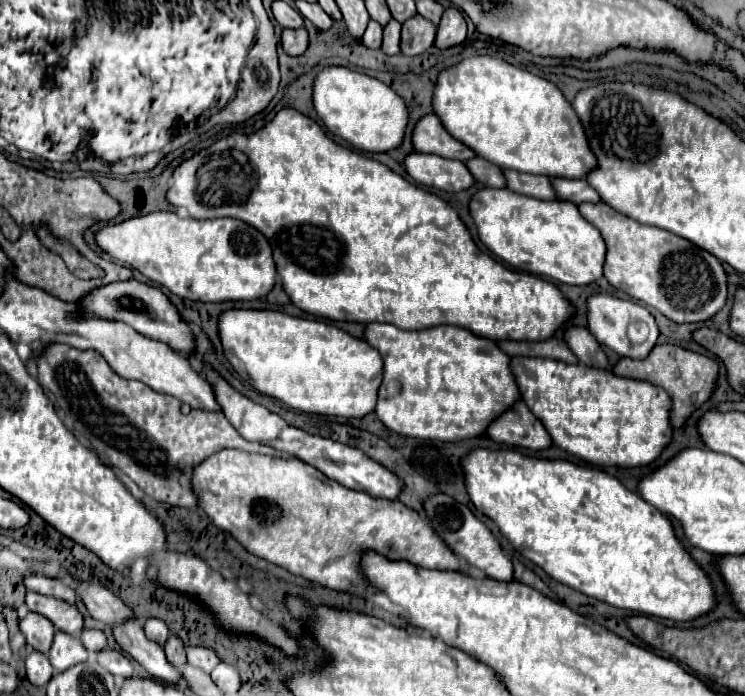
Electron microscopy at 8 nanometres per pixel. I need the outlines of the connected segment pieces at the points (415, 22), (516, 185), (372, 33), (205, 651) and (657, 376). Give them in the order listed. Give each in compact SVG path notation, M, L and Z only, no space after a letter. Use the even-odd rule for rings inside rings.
M420 15L408 19L402 25L402 43L400 43L402 55L416 57L424 53L434 43L434 37L436 37L436 27L428 19Z
M504 171L504 175L508 181L508 189L512 189L516 193L544 199L544 201L558 199L550 179L544 175L530 175L530 173L520 173L520 171Z
M370 21L368 29L362 37L362 43L370 49L380 49L380 45L382 45L382 25L376 25L376 21Z
M188 647L186 655L188 655L188 663L192 667L198 667L198 669L202 669L206 673L210 673L220 663L218 655L208 647Z
M656 345L646 359L622 359L614 367L614 373L618 377L648 381L668 391L668 395L674 401L672 425L678 429L682 429L686 421L692 417L692 413L712 397L712 393L716 391L716 383L718 383L718 371L720 367L714 359L708 359L700 353L694 353L676 345ZM694 395L696 395L696 405L694 405Z

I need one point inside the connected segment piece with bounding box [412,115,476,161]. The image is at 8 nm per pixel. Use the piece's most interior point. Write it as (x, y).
(429, 136)

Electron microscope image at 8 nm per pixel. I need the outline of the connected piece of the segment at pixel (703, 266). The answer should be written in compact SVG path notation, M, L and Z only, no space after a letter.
M580 203L582 217L592 223L608 245L604 277L618 291L658 309L674 323L700 323L712 319L728 299L728 277L722 263L694 243L616 213L606 203Z

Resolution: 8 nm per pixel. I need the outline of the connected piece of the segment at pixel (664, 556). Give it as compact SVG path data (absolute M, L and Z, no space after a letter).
M474 449L462 463L464 467L464 475L466 475L466 489L468 495L472 499L472 503L476 505L478 511L482 511L484 515L488 515L492 521L496 521L496 525L500 527L502 535L530 561L534 561L536 565L540 565L548 575L552 575L554 579L558 579L560 583L590 595L598 601L604 601L612 607L618 609L626 609L626 611L634 611L640 615L648 615L648 617L660 617L660 619L670 619L676 623L686 623L686 621L694 621L702 615L708 615L714 607L716 607L716 591L712 585L710 575L690 557L690 553L684 549L684 545L678 541L674 527L670 523L670 519L666 515L662 515L656 507L648 505L640 495L628 491L616 477L600 471L600 469L590 469L590 467L580 467L568 461L542 461L542 459L534 459L534 457L526 457L516 449L506 449L506 451L488 451L488 449Z

